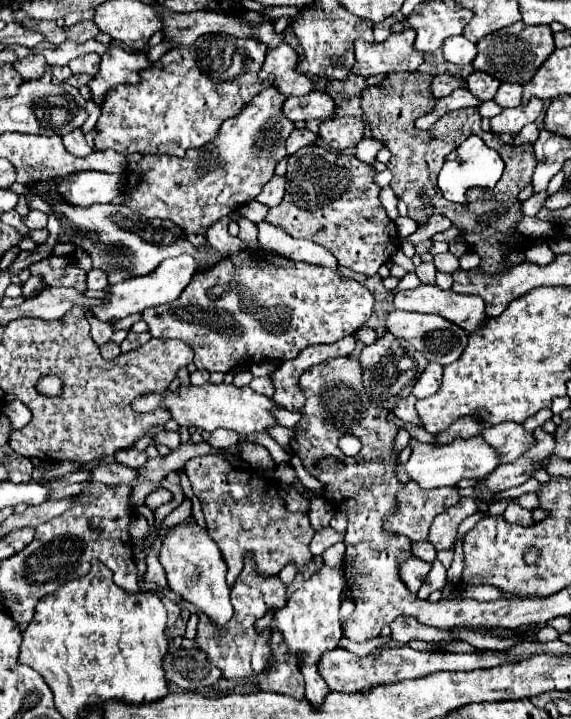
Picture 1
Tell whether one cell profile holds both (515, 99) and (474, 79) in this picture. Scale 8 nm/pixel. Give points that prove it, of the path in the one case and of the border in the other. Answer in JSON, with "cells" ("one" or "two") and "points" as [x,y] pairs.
{"cells":"two","points":[[493,100],[494,95],[498,92],[498,89],[500,88],[501,82],[512,82],[519,83],[520,85],[522,85]]}

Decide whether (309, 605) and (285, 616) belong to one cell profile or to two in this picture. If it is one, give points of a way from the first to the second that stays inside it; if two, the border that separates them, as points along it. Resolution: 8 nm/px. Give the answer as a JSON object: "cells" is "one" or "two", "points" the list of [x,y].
{"cells":"one","points":[[297,611]]}

